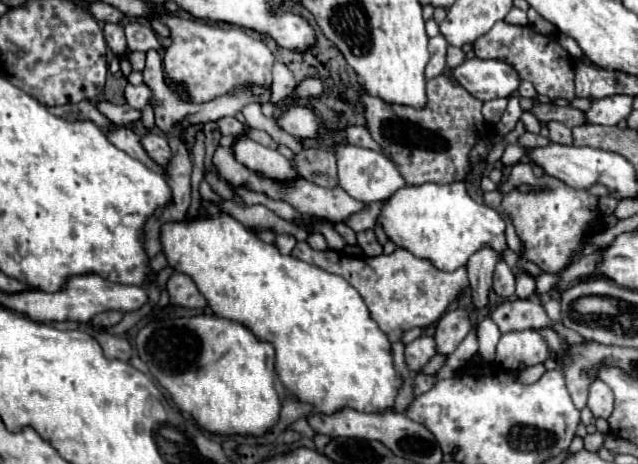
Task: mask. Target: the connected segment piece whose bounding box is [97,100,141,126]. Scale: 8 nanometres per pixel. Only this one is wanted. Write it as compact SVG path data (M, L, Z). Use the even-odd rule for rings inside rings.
M107 100L97 102L97 110L101 114L105 114L111 122L119 124L119 126L127 126L127 124L131 124L131 122L135 122L135 120L141 118L141 112L139 110L135 110L131 106L125 106L125 104L123 106L115 106L115 104L107 102Z

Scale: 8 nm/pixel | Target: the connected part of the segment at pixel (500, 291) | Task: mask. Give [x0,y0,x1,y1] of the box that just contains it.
[493,260,515,298]

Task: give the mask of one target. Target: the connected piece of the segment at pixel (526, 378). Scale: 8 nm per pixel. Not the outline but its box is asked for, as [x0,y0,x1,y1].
[517,364,545,384]

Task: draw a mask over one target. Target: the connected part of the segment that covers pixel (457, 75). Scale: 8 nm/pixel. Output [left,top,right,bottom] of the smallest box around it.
[453,60,519,102]

